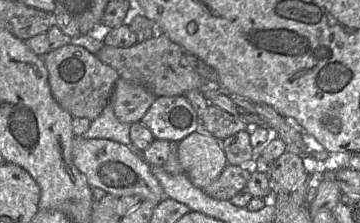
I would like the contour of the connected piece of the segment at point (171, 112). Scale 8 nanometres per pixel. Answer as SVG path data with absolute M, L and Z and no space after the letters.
M184 95L157 97L142 118L155 139L179 142L195 131L203 132L197 113Z

